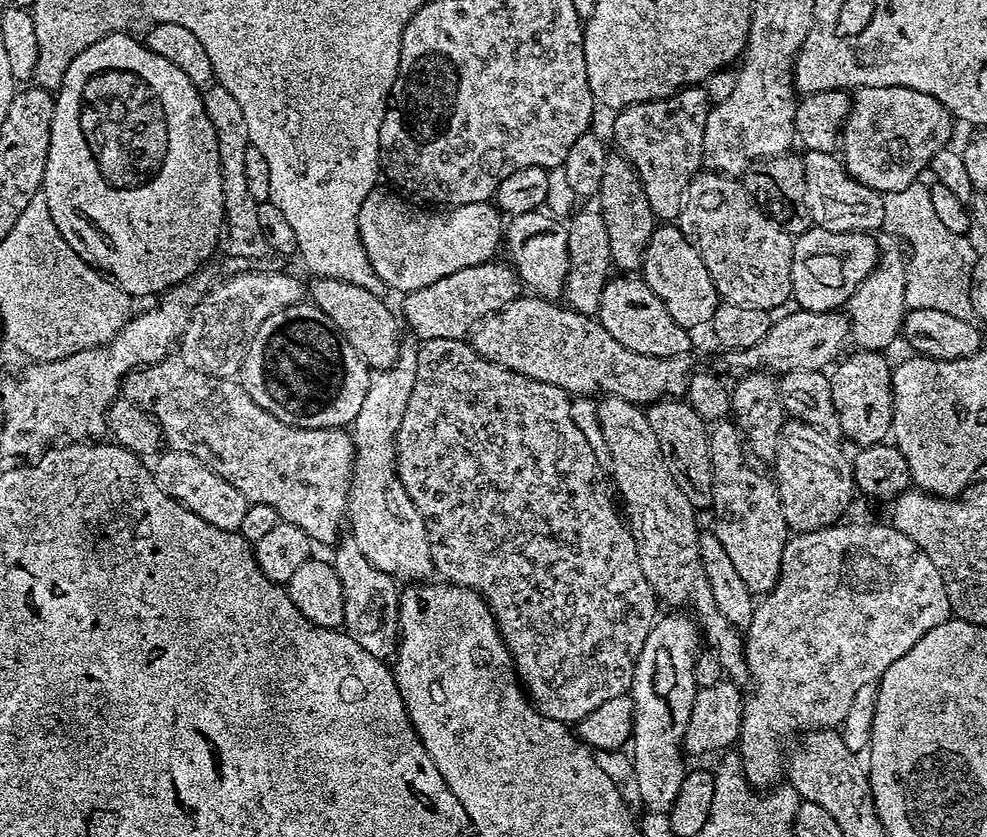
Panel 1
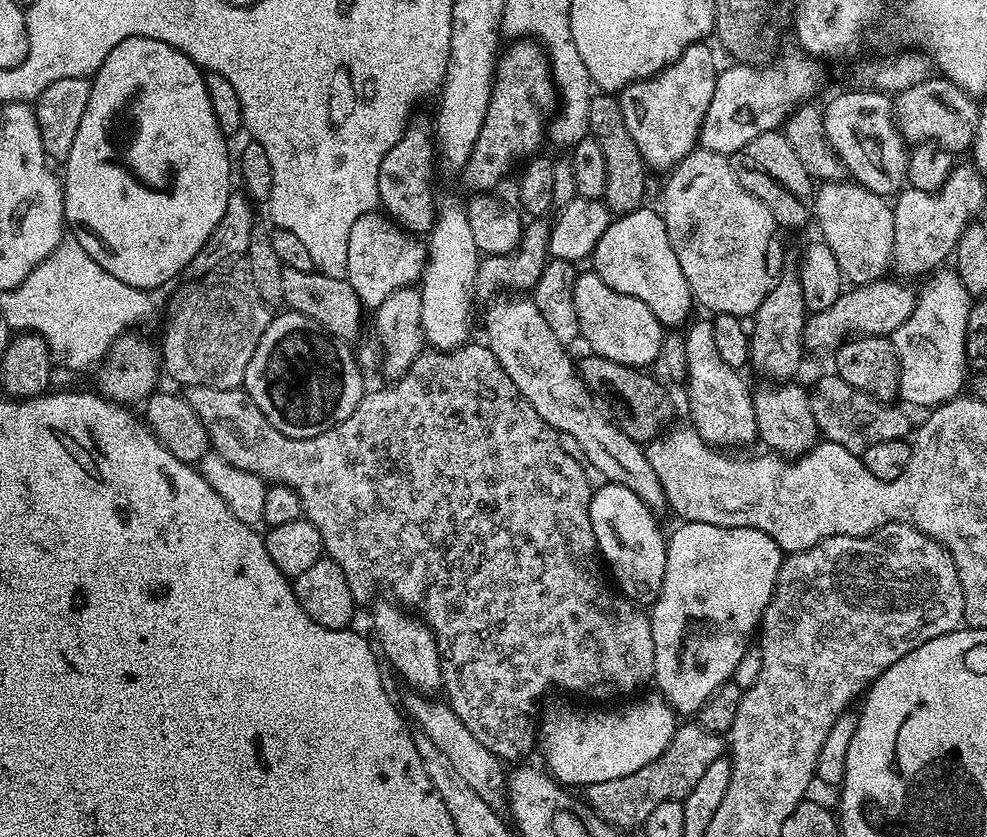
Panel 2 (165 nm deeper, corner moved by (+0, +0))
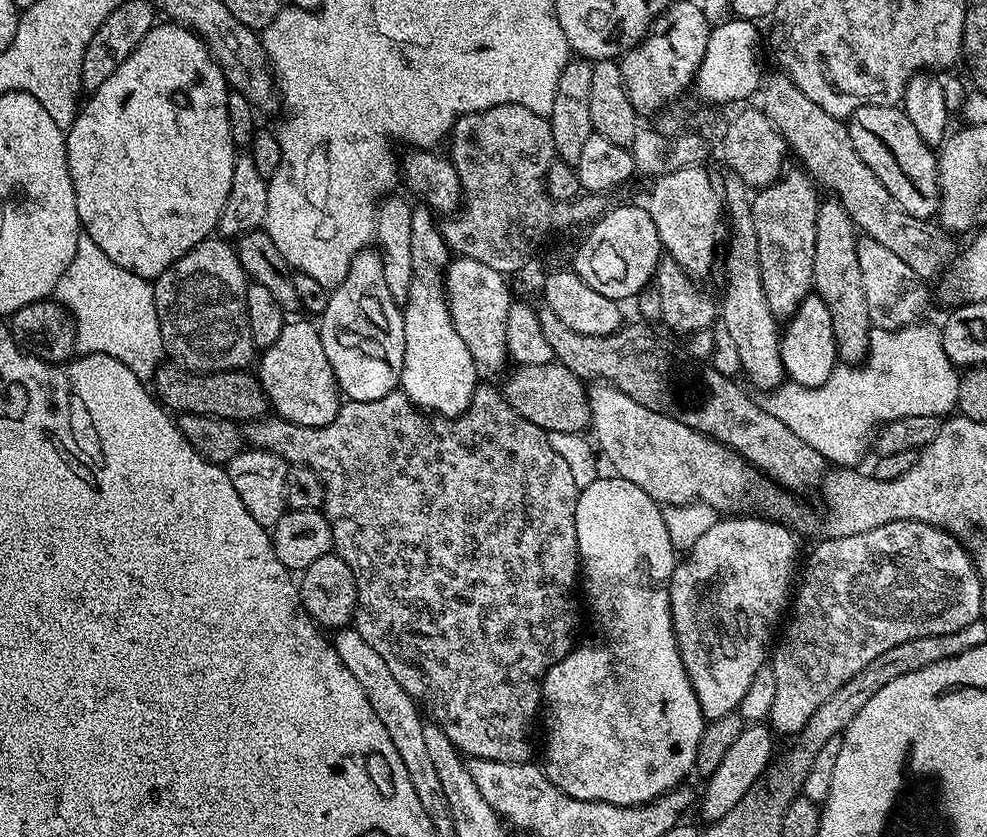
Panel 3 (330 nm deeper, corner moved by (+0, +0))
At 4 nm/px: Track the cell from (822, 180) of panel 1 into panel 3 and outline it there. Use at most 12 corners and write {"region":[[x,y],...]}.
{"region":[[857,239],[873,328],[921,319],[925,281],[877,240]]}

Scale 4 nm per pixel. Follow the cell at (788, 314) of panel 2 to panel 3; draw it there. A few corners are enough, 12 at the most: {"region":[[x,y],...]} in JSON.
{"region":[[785,171],[750,200],[762,290],[778,318],[813,291],[820,200]]}

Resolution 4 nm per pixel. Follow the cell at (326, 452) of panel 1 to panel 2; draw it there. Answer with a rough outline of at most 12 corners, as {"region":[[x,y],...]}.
{"region":[[483,343],[290,438],[211,451],[298,494],[364,606],[420,607],[502,762],[551,688],[631,697],[649,613],[587,467]]}

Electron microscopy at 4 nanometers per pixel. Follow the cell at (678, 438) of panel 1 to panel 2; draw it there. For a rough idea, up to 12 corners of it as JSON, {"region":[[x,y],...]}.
{"region":[[595,354],[579,361],[589,388],[608,391],[637,442],[672,416],[667,390],[647,371]]}

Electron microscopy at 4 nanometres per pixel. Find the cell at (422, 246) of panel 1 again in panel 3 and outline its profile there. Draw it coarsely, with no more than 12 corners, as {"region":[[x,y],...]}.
{"region":[[379,251],[359,252],[318,316],[336,384],[400,388],[404,314]]}

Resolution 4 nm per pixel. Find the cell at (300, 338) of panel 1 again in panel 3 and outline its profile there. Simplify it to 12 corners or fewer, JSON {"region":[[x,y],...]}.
{"region":[[285,323],[259,353],[275,415],[334,422],[342,403],[320,329]]}

